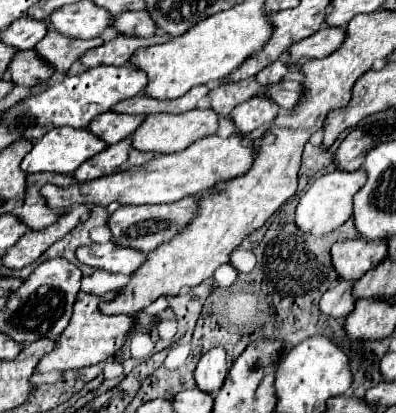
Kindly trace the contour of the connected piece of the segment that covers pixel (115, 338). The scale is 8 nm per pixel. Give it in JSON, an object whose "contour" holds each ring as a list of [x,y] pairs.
{"contour":[[[112,290],[106,292],[102,296],[90,294],[90,292],[78,292],[76,304],[74,304],[74,314],[70,318],[70,324],[66,326],[66,330],[60,334],[58,338],[58,346],[46,354],[36,372],[50,372],[50,370],[72,370],[72,368],[84,368],[84,366],[92,366],[98,364],[106,358],[110,358],[112,354],[116,354],[132,328],[136,328],[138,320],[136,316],[128,316],[128,314],[114,314],[114,316],[106,316],[100,312],[100,302],[112,302],[120,292]]]}

